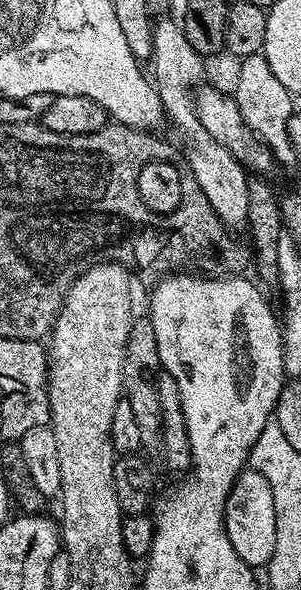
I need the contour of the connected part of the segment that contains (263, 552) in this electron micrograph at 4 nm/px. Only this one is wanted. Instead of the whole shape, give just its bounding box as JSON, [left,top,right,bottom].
[224,468,278,568]

